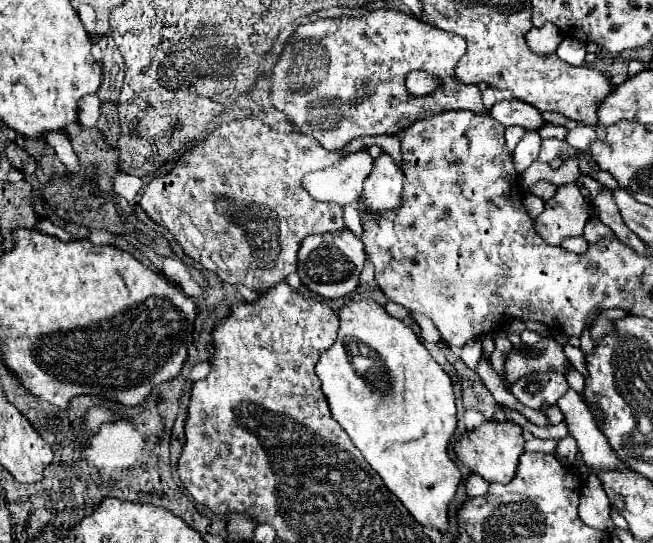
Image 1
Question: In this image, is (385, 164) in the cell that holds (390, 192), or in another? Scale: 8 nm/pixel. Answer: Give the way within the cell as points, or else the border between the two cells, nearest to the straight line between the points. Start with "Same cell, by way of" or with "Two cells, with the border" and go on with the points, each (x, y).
Same cell, by way of (379, 179)

